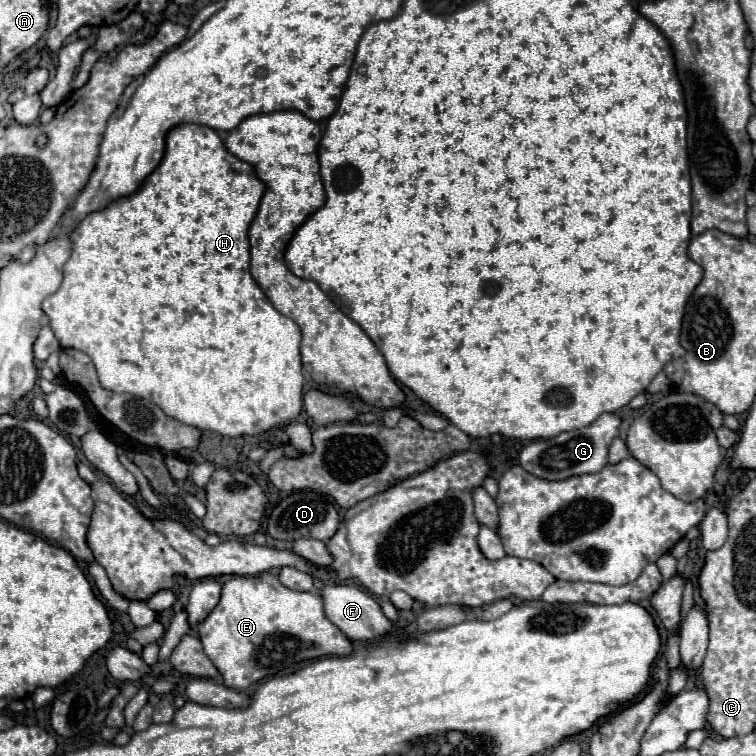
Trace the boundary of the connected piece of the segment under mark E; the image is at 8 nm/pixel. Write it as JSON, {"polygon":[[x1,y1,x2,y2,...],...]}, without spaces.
{"polygon":[[272,573,232,577,224,583,220,601,222,607,218,603,196,629,204,653,220,671,224,685,232,689,248,689,292,663,322,655,342,657,352,651,346,635,324,617,320,595,290,591]]}

